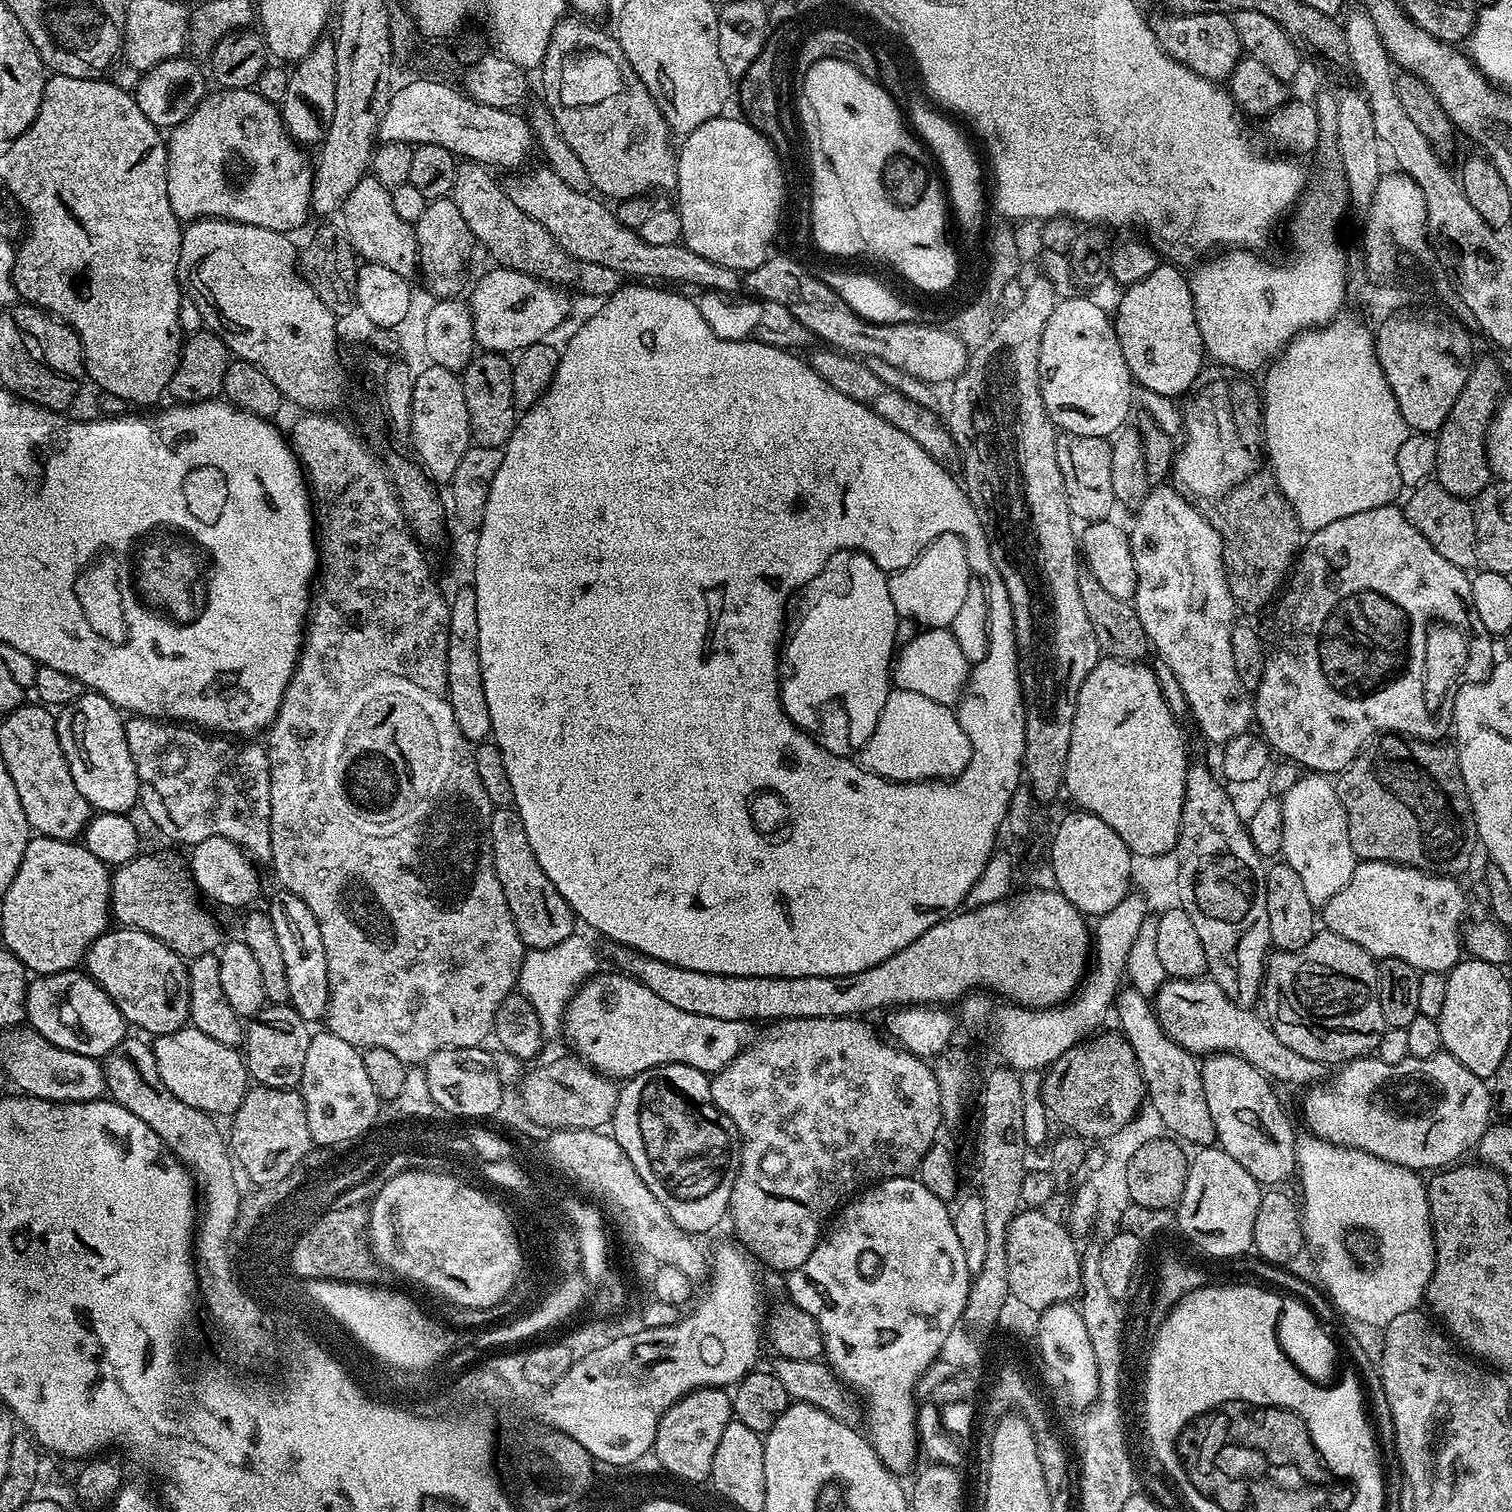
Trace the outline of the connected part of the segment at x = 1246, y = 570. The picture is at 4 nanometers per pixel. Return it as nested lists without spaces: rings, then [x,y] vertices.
[[[1266,444],[1242,446],[1252,456],[1252,468],[1224,492],[1200,494],[1192,490],[1182,476],[1174,476],[1174,484],[1200,511],[1202,518],[1218,530],[1224,543],[1224,569],[1228,575],[1230,594],[1236,600],[1237,609],[1244,613],[1256,612],[1264,607],[1267,609],[1273,603],[1302,547],[1302,529],[1294,510],[1288,505],[1288,499],[1276,485],[1276,477],[1266,459]]]

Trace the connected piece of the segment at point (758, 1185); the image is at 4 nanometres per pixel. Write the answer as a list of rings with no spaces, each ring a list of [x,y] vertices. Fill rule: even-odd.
[[[851,1016],[777,1020],[769,1023],[765,1027],[768,1029],[761,1036],[759,1033],[721,1072],[711,1077],[714,1102],[718,1110],[722,1110],[722,1114],[726,1114],[730,1122],[734,1122],[740,1146],[740,1169],[736,1175],[734,1190],[730,1194],[727,1219],[732,1220],[732,1228],[737,1236],[735,1239],[755,1256],[761,1265],[769,1264],[784,1274],[792,1273],[795,1268],[802,1266],[802,1262],[806,1262],[806,1258],[810,1258],[810,1254],[822,1239],[822,1233],[830,1217],[857,1189],[869,1182],[892,1180],[896,1176],[912,1176],[922,1162],[923,1156],[937,1143],[939,1137],[936,1135],[940,1132],[940,1126],[942,1127],[942,1119],[939,1084],[933,1072],[933,1065],[927,1059],[901,1050],[895,1043],[885,1039],[879,1031],[876,1033],[866,1021],[867,1019]]]

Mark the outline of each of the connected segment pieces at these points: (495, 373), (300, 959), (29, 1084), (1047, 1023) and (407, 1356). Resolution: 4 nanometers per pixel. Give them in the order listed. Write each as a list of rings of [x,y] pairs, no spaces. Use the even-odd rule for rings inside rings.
[[[481,351],[473,355],[472,361],[465,366],[462,373],[466,410],[470,414],[472,444],[503,449],[512,431],[516,429],[518,411],[515,408],[511,390],[513,365],[507,355],[498,352]]]
[[[276,890],[272,901],[266,905],[266,911],[270,922],[274,922],[282,962],[286,966],[286,986],[290,989],[288,1004],[306,1021],[323,1021],[324,1011],[328,1008],[326,946],[322,946],[322,930],[318,930],[318,922],[314,914],[310,914],[310,906],[292,892]]]
[[[12,1030],[4,1044],[4,1068],[21,1093],[59,1104],[90,1102],[105,1095],[104,1070],[95,1056],[62,1050],[31,1030]]]
[[[1129,889],[1126,898],[1118,902],[1118,905],[1107,912],[1106,915],[1097,919],[1097,926],[1092,932],[1092,961],[1081,981],[1077,992],[1065,1003],[1051,1009],[1027,1009],[1020,1005],[1006,1004],[1004,1008],[997,1010],[992,1020],[994,1026],[994,1044],[1003,1060],[1012,1070],[1025,1074],[1032,1070],[1044,1070],[1057,1061],[1058,1058],[1070,1048],[1074,1048],[1081,1043],[1087,1035],[1093,1035],[1109,1016],[1111,1017],[1115,999],[1121,989],[1123,978],[1127,971],[1130,954],[1130,947],[1134,944],[1134,939],[1138,936],[1141,926],[1149,917],[1148,903],[1149,897],[1140,889]]]
[[[312,1282],[310,1294],[322,1302],[334,1316],[342,1318],[346,1322],[347,1333],[354,1337],[378,1359],[383,1365],[400,1371],[411,1372],[419,1370],[426,1372],[435,1371],[446,1358],[442,1352],[446,1352],[446,1338],[450,1346],[458,1346],[458,1338],[455,1333],[440,1333],[436,1328],[428,1324],[426,1318],[416,1312],[413,1303],[396,1293],[388,1294],[381,1287],[370,1292],[370,1288],[343,1286],[341,1283]]]

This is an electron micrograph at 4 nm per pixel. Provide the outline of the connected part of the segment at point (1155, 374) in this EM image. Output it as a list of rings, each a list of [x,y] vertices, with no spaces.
[[[1160,263],[1154,274],[1146,274],[1142,282],[1129,284],[1121,291],[1124,293],[1116,304],[1116,312],[1114,311],[1114,323],[1118,342],[1122,346],[1122,358],[1126,358],[1126,366],[1133,381],[1139,387],[1154,390],[1154,394],[1173,398],[1183,397],[1201,379],[1200,367],[1203,366],[1204,360],[1206,361],[1202,334],[1198,330],[1194,314],[1194,298],[1188,285],[1189,277],[1183,276],[1180,272],[1183,271],[1175,264]]]

